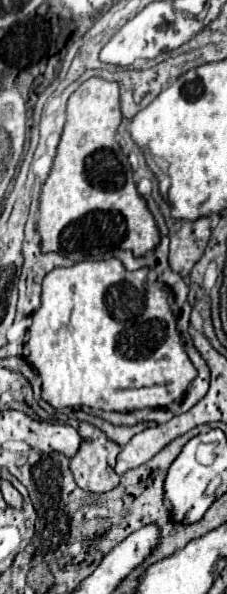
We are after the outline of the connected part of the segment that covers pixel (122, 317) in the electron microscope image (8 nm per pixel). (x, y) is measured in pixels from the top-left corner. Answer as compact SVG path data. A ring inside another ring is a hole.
M118 259L82 261L72 267L56 267L42 283L42 305L28 329L28 363L42 379L42 399L54 409L92 407L102 411L136 411L168 407L184 395L196 379L168 305L168 293L148 279L148 269L128 271Z

